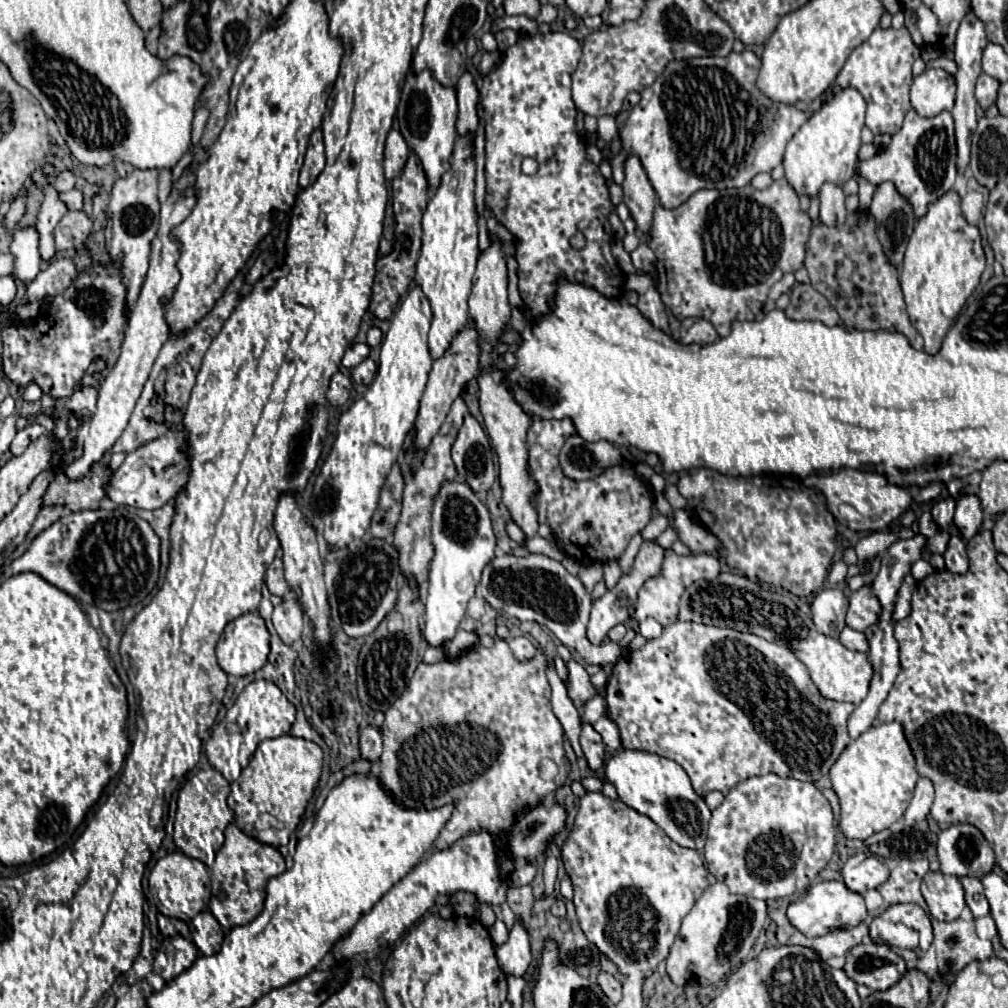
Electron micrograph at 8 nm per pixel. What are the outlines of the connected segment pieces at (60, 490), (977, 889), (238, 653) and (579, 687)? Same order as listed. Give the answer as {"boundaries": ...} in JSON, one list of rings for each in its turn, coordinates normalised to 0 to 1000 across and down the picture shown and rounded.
{"boundaries":[[[[100,458],[80,476],[68,476],[63,468],[57,468],[45,488],[43,500],[63,500],[70,508],[92,506],[104,494],[104,480],[108,474],[110,468]]],[[[955,869],[953,871],[953,877],[957,881],[957,895],[959,899],[963,901],[965,909],[977,909],[981,907],[981,897],[977,893],[977,887],[975,887],[975,877],[971,871],[963,871],[963,869]]],[[[255,607],[229,615],[215,637],[215,655],[219,663],[231,671],[255,667],[265,657],[265,649],[267,627]]],[[[566,655],[563,659],[564,663],[564,692],[570,696],[570,700],[576,700],[578,696],[582,696],[584,692],[594,688],[600,690],[601,683],[592,684],[586,679],[586,671],[580,667],[580,663],[576,659],[572,659],[570,655]]]]}

